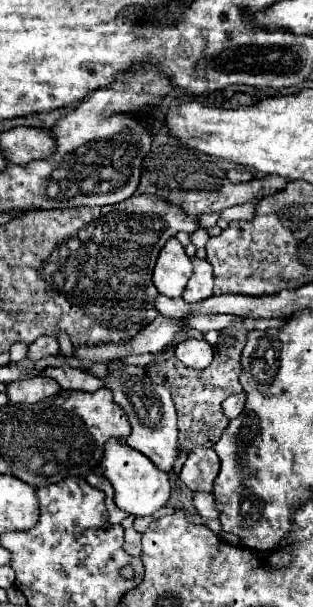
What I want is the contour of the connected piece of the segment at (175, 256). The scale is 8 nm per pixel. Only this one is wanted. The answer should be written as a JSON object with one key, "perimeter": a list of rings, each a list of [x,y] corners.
{"perimeter":[[[169,238],[169,242],[163,246],[157,258],[153,270],[153,284],[161,294],[169,298],[179,298],[191,274],[193,274],[193,264],[185,254],[183,246],[179,244],[177,238]]]}

